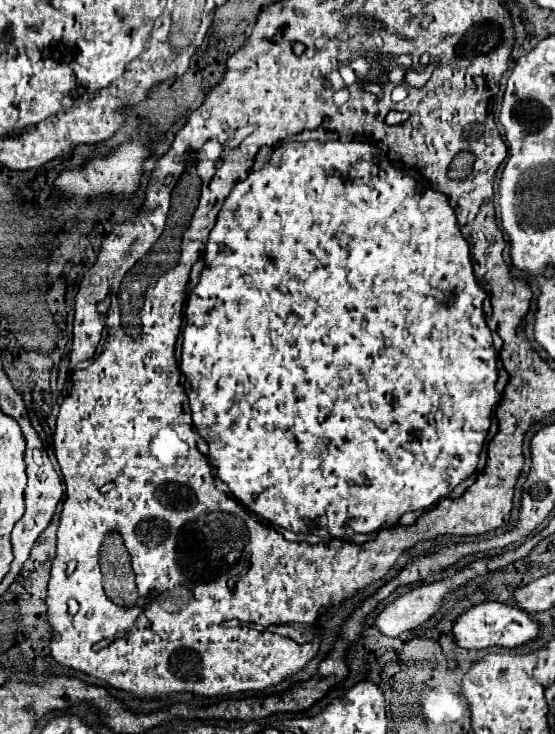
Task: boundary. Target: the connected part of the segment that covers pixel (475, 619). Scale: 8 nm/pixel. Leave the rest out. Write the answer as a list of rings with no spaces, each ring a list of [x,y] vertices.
[[[481,602],[471,606],[469,610],[465,610],[455,622],[453,622],[453,640],[461,646],[461,648],[489,648],[489,646],[507,646],[507,648],[515,648],[523,642],[529,642],[533,638],[537,638],[539,626],[535,620],[529,618],[527,612],[515,608],[515,606],[507,606],[501,602]]]

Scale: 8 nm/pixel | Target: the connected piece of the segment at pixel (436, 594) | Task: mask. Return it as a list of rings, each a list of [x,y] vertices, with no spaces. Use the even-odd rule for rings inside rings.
[[[482,559],[481,562],[475,560],[463,569],[458,570],[453,576],[449,576],[449,578],[443,578],[443,580],[439,580],[439,582],[431,582],[431,584],[421,584],[421,586],[417,586],[417,588],[405,592],[403,596],[395,598],[389,606],[385,606],[383,612],[379,612],[379,614],[375,616],[375,628],[377,628],[381,634],[385,634],[385,636],[399,636],[399,634],[403,634],[403,632],[409,632],[409,630],[417,628],[419,624],[423,624],[429,616],[433,616],[433,614],[439,610],[439,602],[441,602],[441,598],[443,598],[443,594],[445,594],[447,590],[453,590],[453,588],[462,586],[469,580],[486,574],[487,571],[487,559]]]

